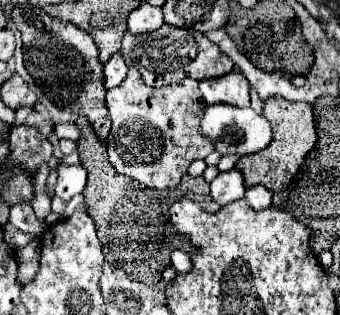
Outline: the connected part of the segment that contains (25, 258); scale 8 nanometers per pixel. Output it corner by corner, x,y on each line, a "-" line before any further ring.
34,240
24,250
18,252
18,280
22,280
22,284
28,284
34,278
34,272
38,270
38,260
40,260
38,240

